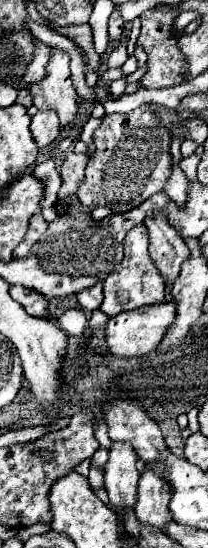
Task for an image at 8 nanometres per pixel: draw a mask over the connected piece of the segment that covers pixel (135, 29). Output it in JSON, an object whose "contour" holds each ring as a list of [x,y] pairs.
{"contour":[[[137,17],[131,22],[131,33],[129,35],[129,39],[127,42],[127,53],[129,56],[134,55],[134,47],[137,38],[140,34],[140,29],[141,29],[141,20],[139,17]]]}

